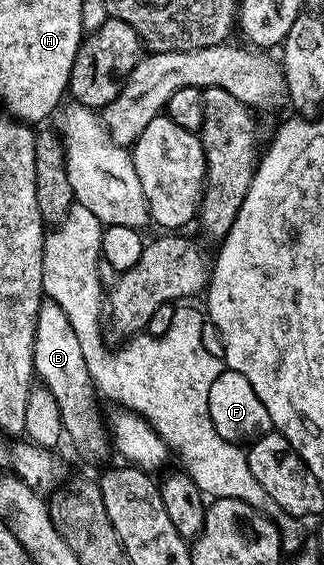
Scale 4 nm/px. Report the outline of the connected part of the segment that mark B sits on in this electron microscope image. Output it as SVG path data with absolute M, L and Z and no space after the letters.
M52 299L40 303L37 314L34 344L34 373L49 390L59 405L63 431L70 438L79 456L88 462L102 462L111 455L110 434L98 410L98 391L93 384L86 360L83 359L82 344L74 333L62 308Z

